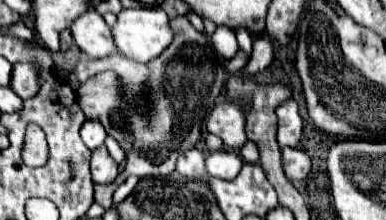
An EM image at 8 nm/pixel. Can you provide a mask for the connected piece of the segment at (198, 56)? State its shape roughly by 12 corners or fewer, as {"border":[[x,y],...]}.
{"border":[[187,18],[151,70],[151,114],[111,74],[77,90],[125,150],[125,174],[165,178],[201,140],[223,58]]}

